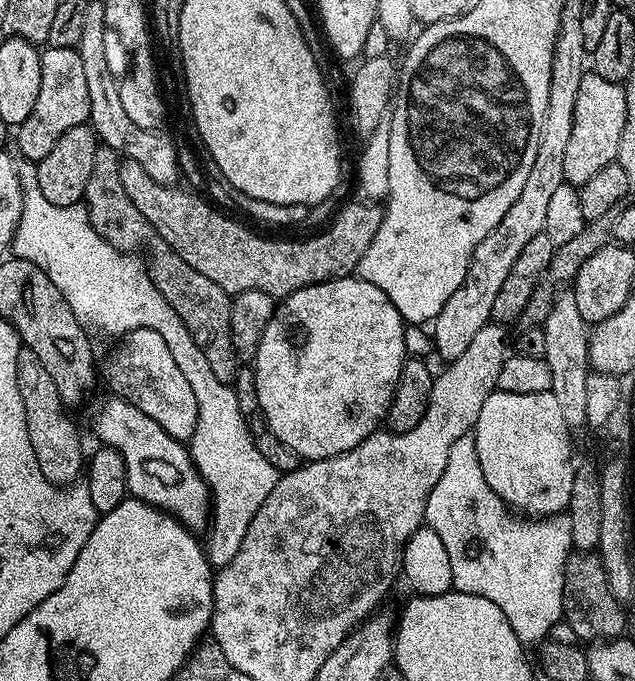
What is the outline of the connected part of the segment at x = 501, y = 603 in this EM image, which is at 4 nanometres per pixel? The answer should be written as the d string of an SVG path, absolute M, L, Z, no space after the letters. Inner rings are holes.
M469 434L458 438L458 442L450 446L450 458L446 458L446 470L442 470L438 486L430 490L424 524L432 528L434 534L438 534L438 538L442 538L446 554L450 554L453 589L489 598L490 602L494 602L506 615L506 620L510 622L511 629L518 635L521 643L536 644L543 641L550 634L548 632L563 619L565 564L573 549L571 518L568 513L563 512L556 513L555 516L520 522L510 520L509 515L511 513L507 504L494 494L494 490L490 490L482 474L475 435Z

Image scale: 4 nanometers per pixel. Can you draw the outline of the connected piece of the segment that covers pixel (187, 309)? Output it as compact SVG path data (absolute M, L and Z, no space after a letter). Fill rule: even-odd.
M97 147L94 170L90 173L90 182L86 182L82 201L83 207L88 209L88 221L99 236L120 252L136 254L139 253L139 248L144 248L148 277L155 282L162 298L166 298L168 305L180 315L182 322L190 330L192 339L200 345L202 354L206 354L206 363L210 370L214 370L214 378L218 378L223 384L232 384L242 367L242 361L236 356L234 342L230 338L232 296L222 290L222 286L210 282L206 274L198 274L194 266L186 266L186 262L182 262L182 258L178 258L172 247L153 230L150 222L142 218L138 206L130 202L122 186L121 159L120 153L113 148Z

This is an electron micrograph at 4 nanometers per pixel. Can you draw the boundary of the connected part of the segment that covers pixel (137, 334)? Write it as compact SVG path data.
M131 328L117 344L120 345L102 360L102 380L108 383L107 391L138 406L142 414L154 418L154 422L176 440L191 441L198 422L198 402L190 381L182 375L182 370L178 370L178 362L174 362L166 338L162 338L158 330Z

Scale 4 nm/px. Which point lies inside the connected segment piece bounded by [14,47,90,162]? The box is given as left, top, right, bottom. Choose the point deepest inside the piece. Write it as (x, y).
(63, 102)

